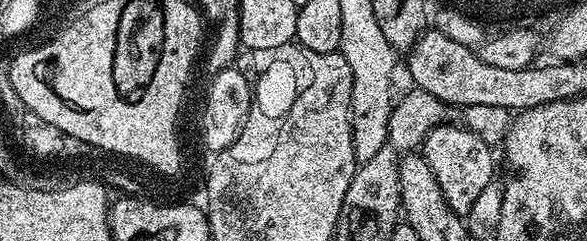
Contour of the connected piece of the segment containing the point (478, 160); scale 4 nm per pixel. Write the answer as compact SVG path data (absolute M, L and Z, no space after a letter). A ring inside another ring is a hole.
M462 125L434 127L421 144L421 154L429 169L433 169L433 177L437 177L437 185L441 185L445 201L458 215L464 217L473 209L477 197L496 174L495 159L491 156L494 155L493 149Z

